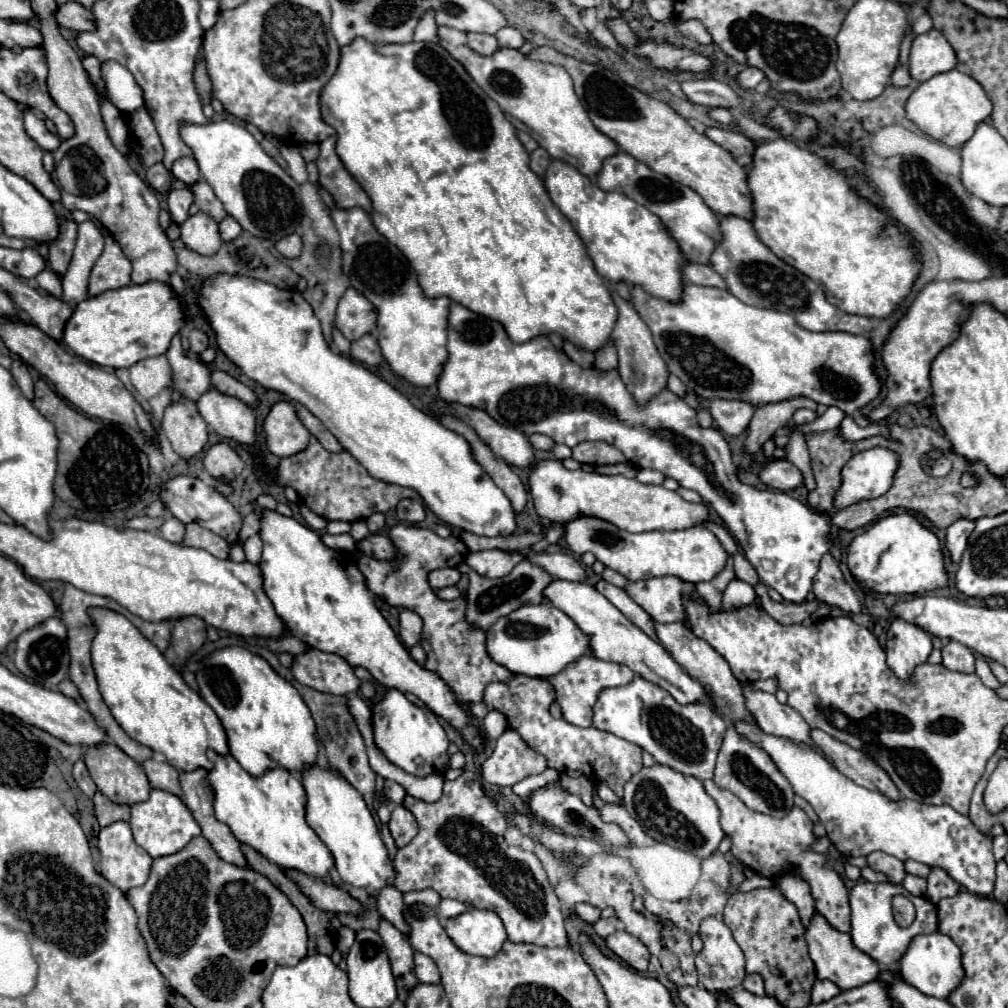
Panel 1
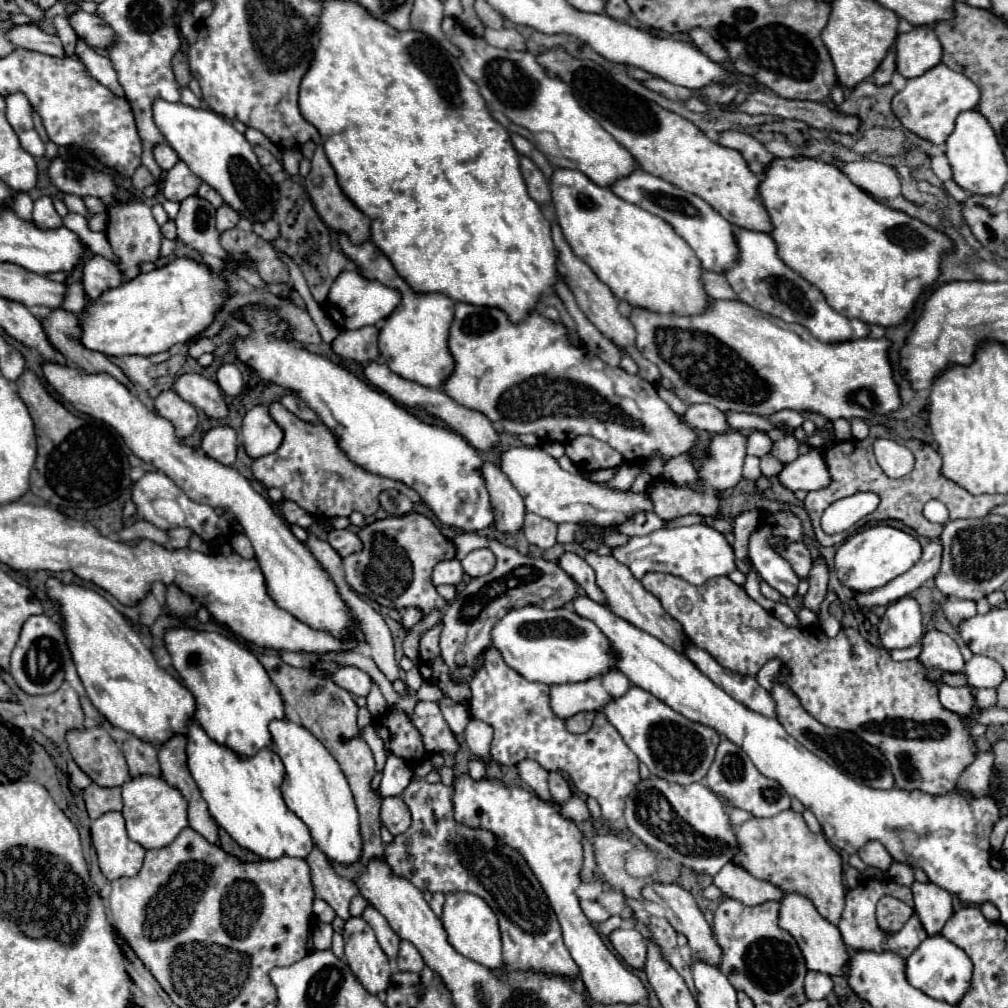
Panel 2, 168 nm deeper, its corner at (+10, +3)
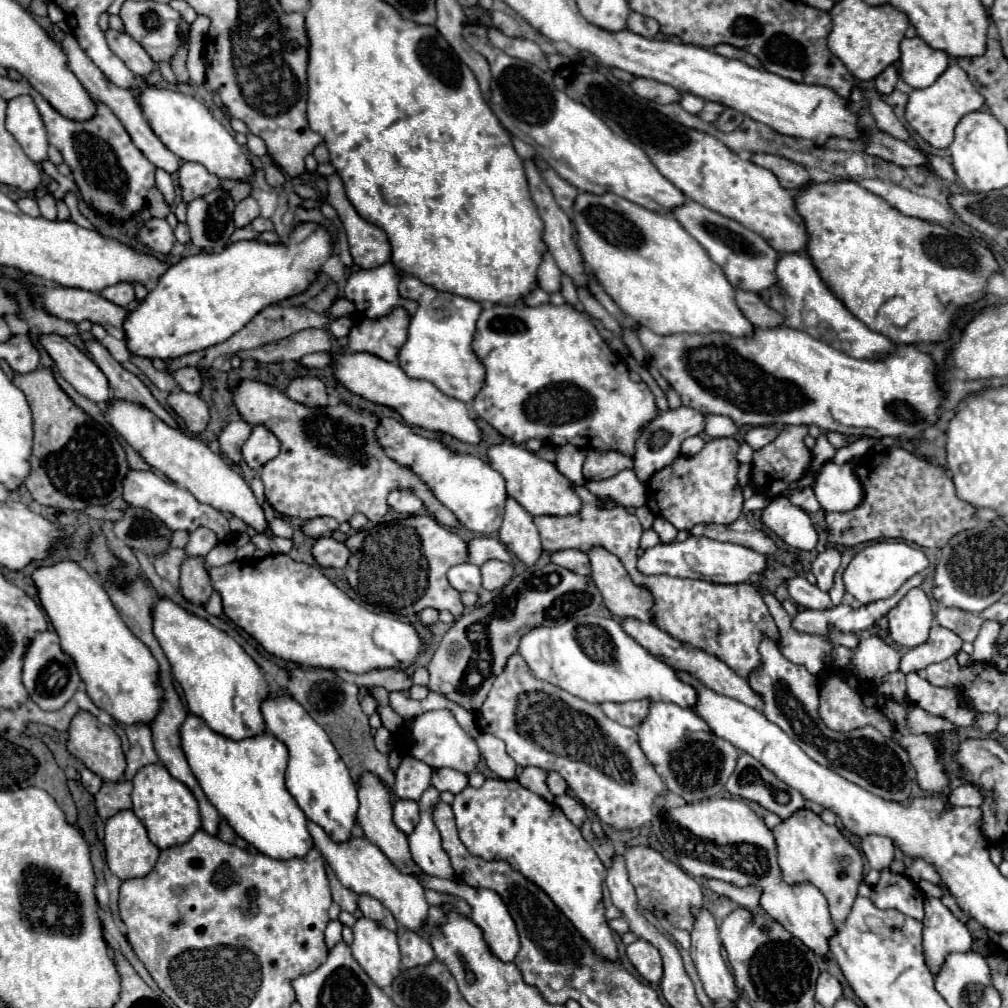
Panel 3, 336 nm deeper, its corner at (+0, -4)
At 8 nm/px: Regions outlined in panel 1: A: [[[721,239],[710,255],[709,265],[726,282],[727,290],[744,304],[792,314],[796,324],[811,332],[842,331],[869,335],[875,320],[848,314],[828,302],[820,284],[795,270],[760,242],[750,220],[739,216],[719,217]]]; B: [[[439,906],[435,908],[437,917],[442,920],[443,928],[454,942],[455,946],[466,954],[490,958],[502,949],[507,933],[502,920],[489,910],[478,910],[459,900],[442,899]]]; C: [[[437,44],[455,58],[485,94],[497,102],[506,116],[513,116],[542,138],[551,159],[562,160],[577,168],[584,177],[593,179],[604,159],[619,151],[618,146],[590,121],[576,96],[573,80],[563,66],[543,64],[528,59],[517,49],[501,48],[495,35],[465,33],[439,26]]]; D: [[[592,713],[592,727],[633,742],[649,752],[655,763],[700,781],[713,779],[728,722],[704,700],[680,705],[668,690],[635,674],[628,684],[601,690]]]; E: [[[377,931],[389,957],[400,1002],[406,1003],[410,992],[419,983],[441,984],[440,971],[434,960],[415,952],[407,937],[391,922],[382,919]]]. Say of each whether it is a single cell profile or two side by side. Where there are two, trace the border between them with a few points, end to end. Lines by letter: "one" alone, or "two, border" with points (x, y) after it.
A: one
B: two, border (473, 907), (448, 917), (443, 921)
C: two, border (467, 33), (467, 44), (478, 54), (487, 55), (499, 49)
D: one
E: two, border (415, 952), (412, 956), (412, 961), (415, 977), (419, 982)

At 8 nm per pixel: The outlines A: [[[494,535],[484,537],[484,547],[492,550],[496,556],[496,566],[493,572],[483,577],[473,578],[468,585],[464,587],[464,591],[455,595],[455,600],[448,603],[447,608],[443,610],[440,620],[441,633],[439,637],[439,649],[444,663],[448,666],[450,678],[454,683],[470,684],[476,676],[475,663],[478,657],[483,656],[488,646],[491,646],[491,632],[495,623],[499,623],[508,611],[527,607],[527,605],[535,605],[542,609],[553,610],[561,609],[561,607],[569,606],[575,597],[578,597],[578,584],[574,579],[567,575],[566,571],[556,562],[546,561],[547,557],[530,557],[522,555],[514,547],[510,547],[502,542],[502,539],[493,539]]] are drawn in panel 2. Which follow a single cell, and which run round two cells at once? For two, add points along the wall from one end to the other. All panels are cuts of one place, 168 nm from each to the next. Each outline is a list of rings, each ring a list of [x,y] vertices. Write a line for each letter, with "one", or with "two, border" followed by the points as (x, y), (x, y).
A: one

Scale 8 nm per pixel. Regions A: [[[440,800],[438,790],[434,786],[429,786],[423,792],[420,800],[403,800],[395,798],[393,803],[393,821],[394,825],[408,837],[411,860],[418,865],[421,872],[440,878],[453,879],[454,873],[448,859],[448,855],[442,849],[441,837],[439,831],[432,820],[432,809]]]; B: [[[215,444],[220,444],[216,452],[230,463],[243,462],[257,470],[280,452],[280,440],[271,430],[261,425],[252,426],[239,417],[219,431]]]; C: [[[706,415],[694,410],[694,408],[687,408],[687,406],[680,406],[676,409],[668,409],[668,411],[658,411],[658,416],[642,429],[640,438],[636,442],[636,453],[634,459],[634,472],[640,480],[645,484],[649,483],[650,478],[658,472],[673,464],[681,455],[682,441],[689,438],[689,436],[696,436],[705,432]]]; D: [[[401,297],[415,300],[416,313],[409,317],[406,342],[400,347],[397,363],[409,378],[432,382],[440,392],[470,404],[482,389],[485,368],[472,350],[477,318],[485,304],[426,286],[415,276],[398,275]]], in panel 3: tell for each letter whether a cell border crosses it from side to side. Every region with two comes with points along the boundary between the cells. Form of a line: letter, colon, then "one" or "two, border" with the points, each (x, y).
A: two, border (417, 800), (419, 817), (417, 824), (408, 836)
B: two, border (252, 426), (251, 431), (241, 446), (242, 461)
C: one
D: one

